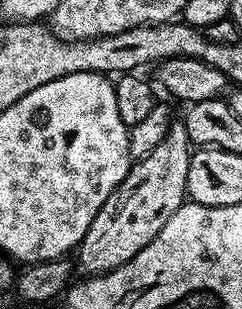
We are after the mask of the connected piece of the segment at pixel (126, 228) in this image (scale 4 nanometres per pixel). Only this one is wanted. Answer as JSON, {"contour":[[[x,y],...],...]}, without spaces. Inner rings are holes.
{"contour":[[[181,119],[172,120],[165,138],[149,155],[138,158],[113,195],[102,204],[96,218],[85,231],[77,250],[79,265],[87,275],[112,273],[117,267],[129,263],[141,247],[145,247],[169,221],[173,212],[187,199],[189,163],[193,146]]]}

